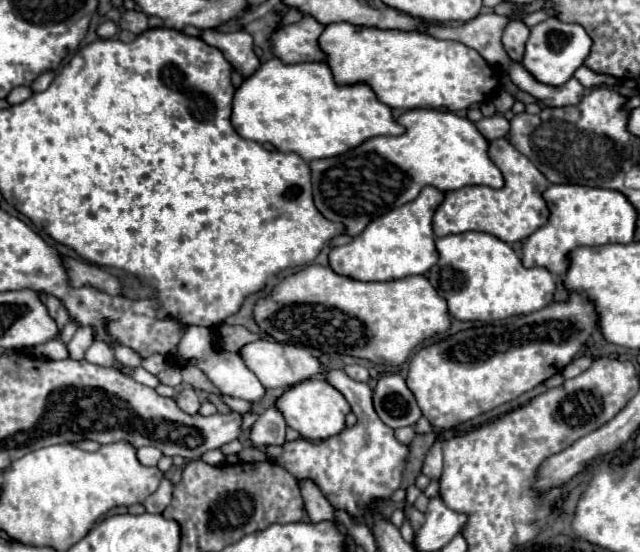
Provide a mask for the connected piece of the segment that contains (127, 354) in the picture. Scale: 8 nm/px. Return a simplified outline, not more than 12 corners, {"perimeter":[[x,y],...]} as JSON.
{"perimeter":[[111,342],[123,366],[141,366],[141,356],[129,346]]}

